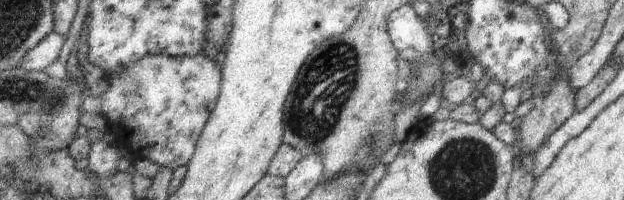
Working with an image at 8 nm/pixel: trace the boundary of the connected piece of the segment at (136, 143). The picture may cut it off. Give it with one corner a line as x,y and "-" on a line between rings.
148,55
118,73
105,74
101,97
104,99
104,118
108,130
115,133
115,142
136,159
150,159
160,167
174,172
188,166
198,150
203,130
210,121
222,94
222,70
206,55
174,57
173,55

